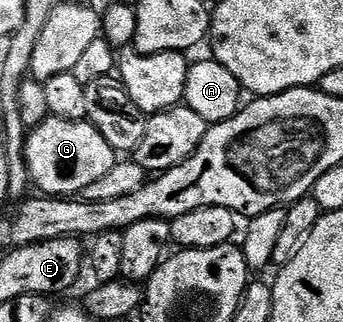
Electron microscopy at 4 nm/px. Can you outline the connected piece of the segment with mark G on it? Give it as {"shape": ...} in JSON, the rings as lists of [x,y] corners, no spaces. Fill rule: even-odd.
{"shape":[[[48,116],[36,129],[26,134],[26,159],[30,184],[40,194],[70,198],[82,194],[89,183],[109,175],[117,160],[115,148],[90,121],[66,121]]]}

